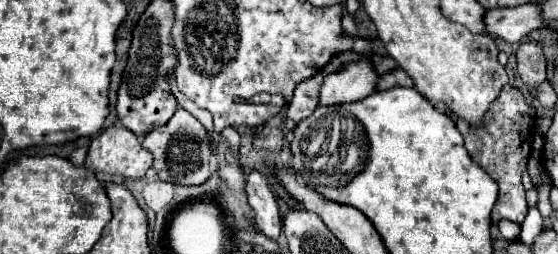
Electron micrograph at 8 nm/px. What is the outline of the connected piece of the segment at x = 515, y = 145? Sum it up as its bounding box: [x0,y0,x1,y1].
[456,85,536,223]

